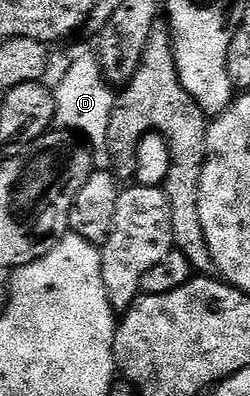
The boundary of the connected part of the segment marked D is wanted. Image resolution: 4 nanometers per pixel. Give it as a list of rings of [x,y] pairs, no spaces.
[[[94,56],[79,57],[62,76],[55,95],[55,123],[60,129],[67,129],[81,135],[92,148],[94,166],[97,170],[111,170],[112,162],[106,148],[107,128],[115,106],[114,89],[101,70],[98,59]]]

